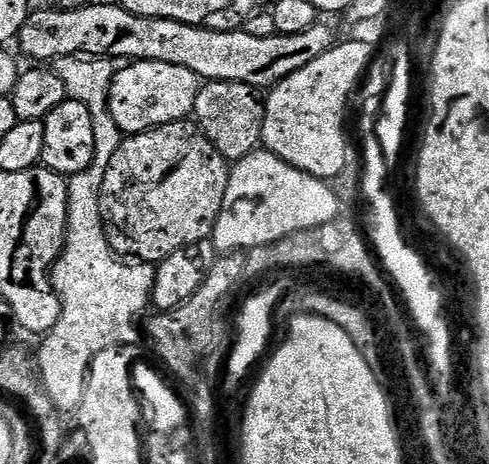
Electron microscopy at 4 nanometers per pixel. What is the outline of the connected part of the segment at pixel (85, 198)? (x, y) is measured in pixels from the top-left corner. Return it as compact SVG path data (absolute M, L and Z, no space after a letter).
M59 58L53 63L52 68L60 80L64 80L64 88L67 95L73 101L84 104L88 112L92 112L92 129L96 135L96 148L92 164L82 174L75 174L66 183L68 188L68 220L66 221L66 243L62 246L62 254L52 267L52 281L54 292L62 301L60 320L41 339L38 346L38 358L36 354L36 370L40 375L42 387L53 400L54 407L59 412L77 411L82 403L86 378L90 374L92 360L104 348L113 346L132 346L140 338L140 319L147 313L152 299L150 293L154 287L155 267L148 262L127 260L121 257L110 247L104 232L104 224L100 216L100 196L104 184L104 172L116 152L120 148L124 137L122 129L112 120L110 111L110 81L114 79L116 70L106 60L75 60L74 58Z

